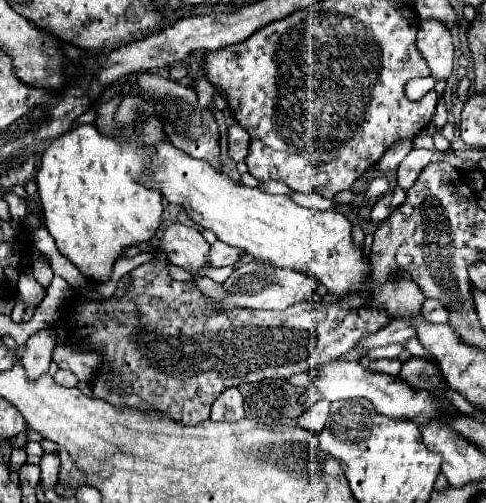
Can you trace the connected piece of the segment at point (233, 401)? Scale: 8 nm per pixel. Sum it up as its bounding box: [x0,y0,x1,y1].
[212,388,244,422]

